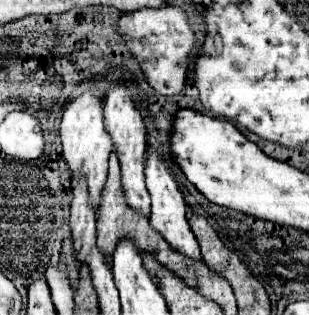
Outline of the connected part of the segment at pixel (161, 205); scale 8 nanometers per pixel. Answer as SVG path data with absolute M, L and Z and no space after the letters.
M150 151L146 153L146 189L152 197L152 207L150 207L150 223L152 227L176 249L180 251L182 255L190 257L190 259L196 259L200 261L202 255L200 255L200 247L198 247L198 241L186 221L186 201L174 181L174 177L170 175L170 171L166 169L164 161L160 159L158 151Z

